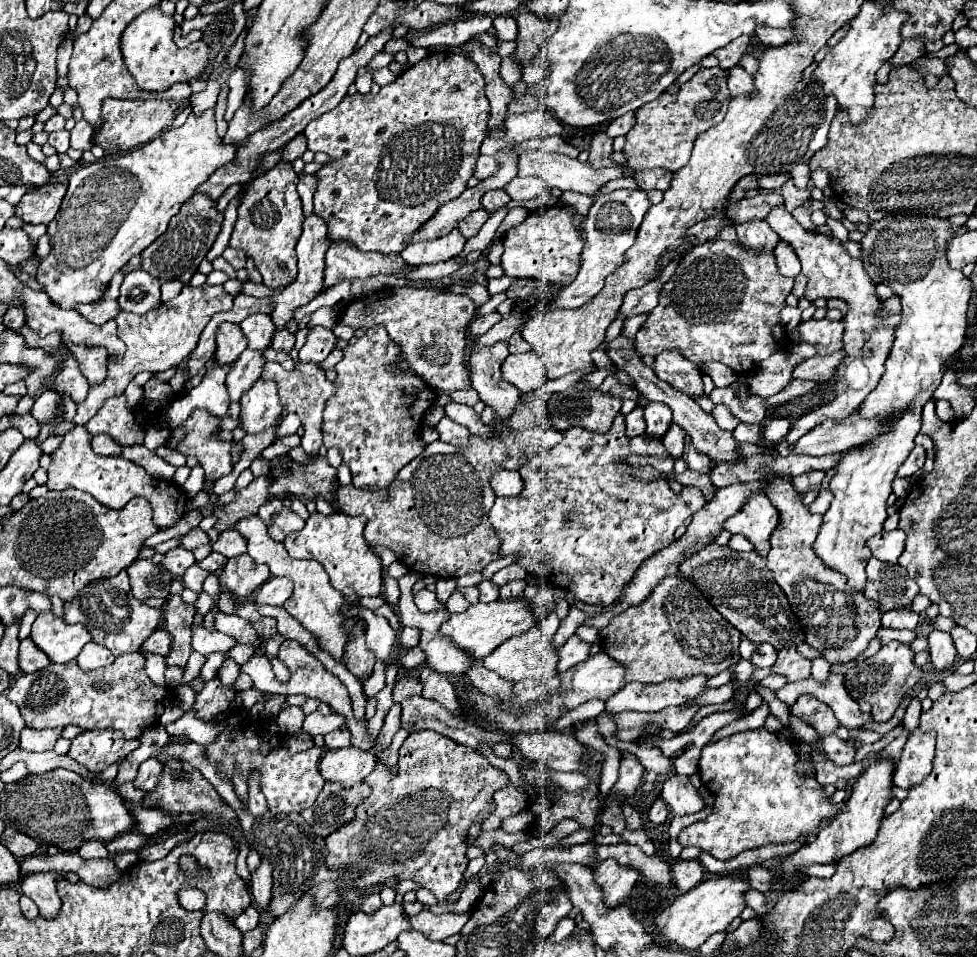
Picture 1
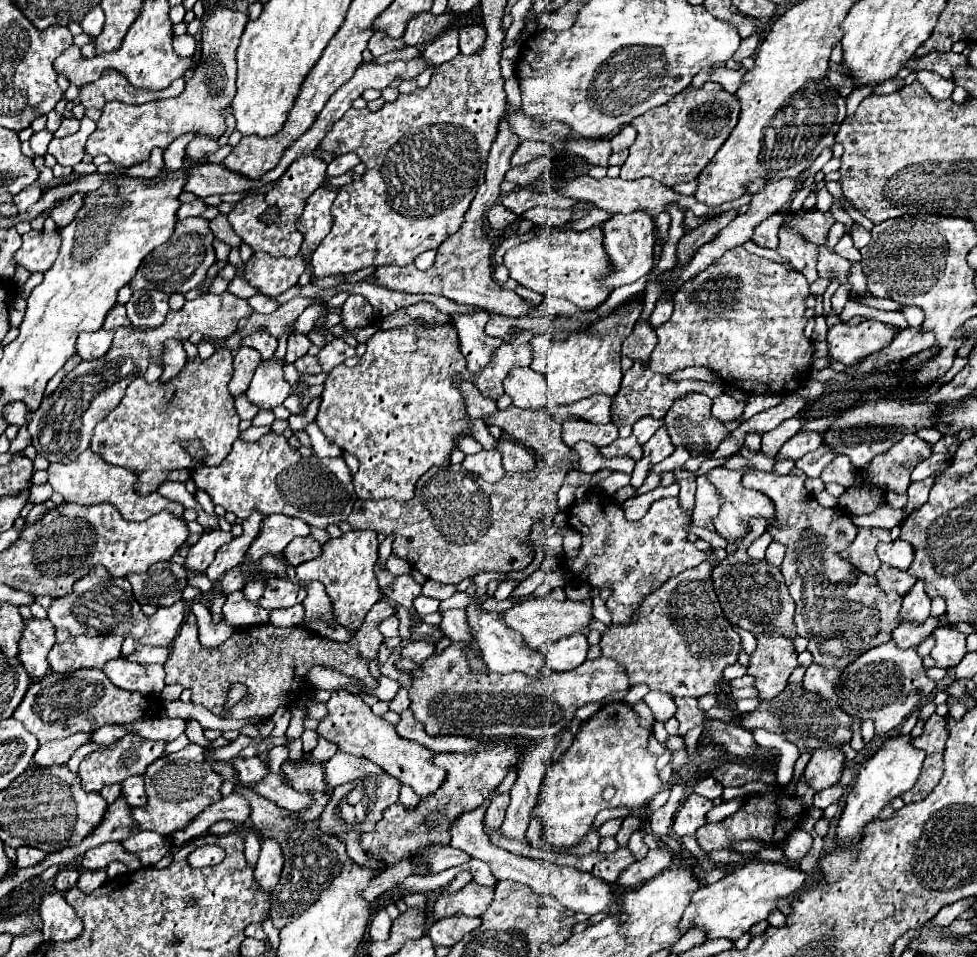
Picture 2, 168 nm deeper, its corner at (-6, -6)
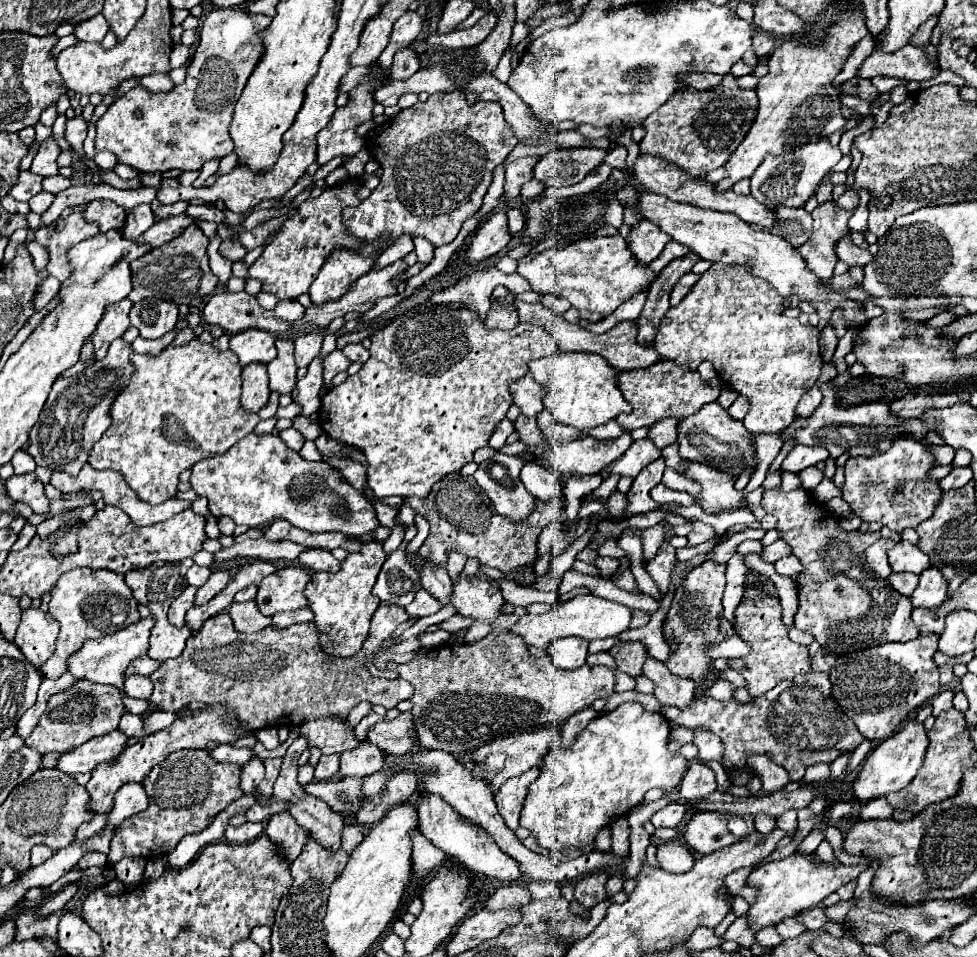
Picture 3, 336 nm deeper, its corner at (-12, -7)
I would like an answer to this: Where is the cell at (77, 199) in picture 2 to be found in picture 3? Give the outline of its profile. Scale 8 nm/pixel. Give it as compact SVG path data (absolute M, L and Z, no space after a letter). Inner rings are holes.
M92 200L82 210L82 216L86 220L96 222L102 232L108 232L112 228L122 228L122 224L126 220L126 210L120 208L112 200Z

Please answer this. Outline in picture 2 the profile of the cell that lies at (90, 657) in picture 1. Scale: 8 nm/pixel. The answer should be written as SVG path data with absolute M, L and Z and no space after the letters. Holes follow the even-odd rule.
M114 659L104 667L108 679L126 691L138 691L144 697L158 697L164 689L162 667L142 667L126 659Z

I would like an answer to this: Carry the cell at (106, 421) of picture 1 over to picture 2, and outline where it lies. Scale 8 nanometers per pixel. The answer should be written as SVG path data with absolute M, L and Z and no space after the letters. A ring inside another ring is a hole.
M216 349L210 359L188 359L184 369L166 383L134 379L120 405L96 425L90 449L110 465L122 465L136 475L138 495L154 493L174 469L218 465L238 439L240 417L228 391L234 353Z

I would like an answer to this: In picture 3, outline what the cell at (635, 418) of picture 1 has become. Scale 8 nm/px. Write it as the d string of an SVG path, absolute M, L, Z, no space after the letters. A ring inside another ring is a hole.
M668 418L668 420L658 420L648 428L648 438L656 444L656 448L664 448L676 440L676 424L678 418Z

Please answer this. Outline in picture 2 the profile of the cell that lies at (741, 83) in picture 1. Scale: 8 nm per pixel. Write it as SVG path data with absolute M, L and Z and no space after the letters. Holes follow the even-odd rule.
M716 67L716 69L706 69L706 71L700 71L694 79L692 79L692 87L700 89L706 81L714 81L714 83L720 83L728 93L736 93L740 83L742 83L742 77L744 77L746 69L740 67L738 71L732 71L732 69L726 69L726 67Z

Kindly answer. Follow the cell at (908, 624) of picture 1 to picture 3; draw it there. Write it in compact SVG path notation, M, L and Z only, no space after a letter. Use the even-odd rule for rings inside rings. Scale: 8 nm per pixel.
M926 568L920 574L920 584L912 594L916 608L938 608L946 600L946 580L938 568Z

